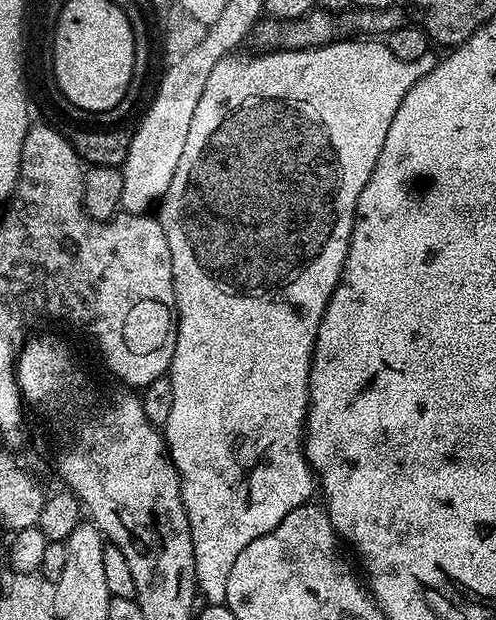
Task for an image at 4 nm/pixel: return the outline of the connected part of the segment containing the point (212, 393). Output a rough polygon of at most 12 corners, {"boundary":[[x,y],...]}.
{"boundary":[[384,41],[214,65],[158,204],[196,582],[317,494]]}

